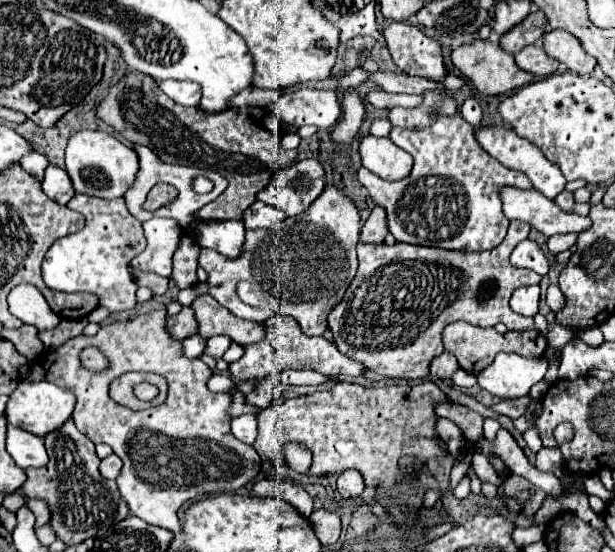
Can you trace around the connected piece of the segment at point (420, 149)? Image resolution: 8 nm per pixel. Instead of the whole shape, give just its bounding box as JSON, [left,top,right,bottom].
[357,115,531,251]

